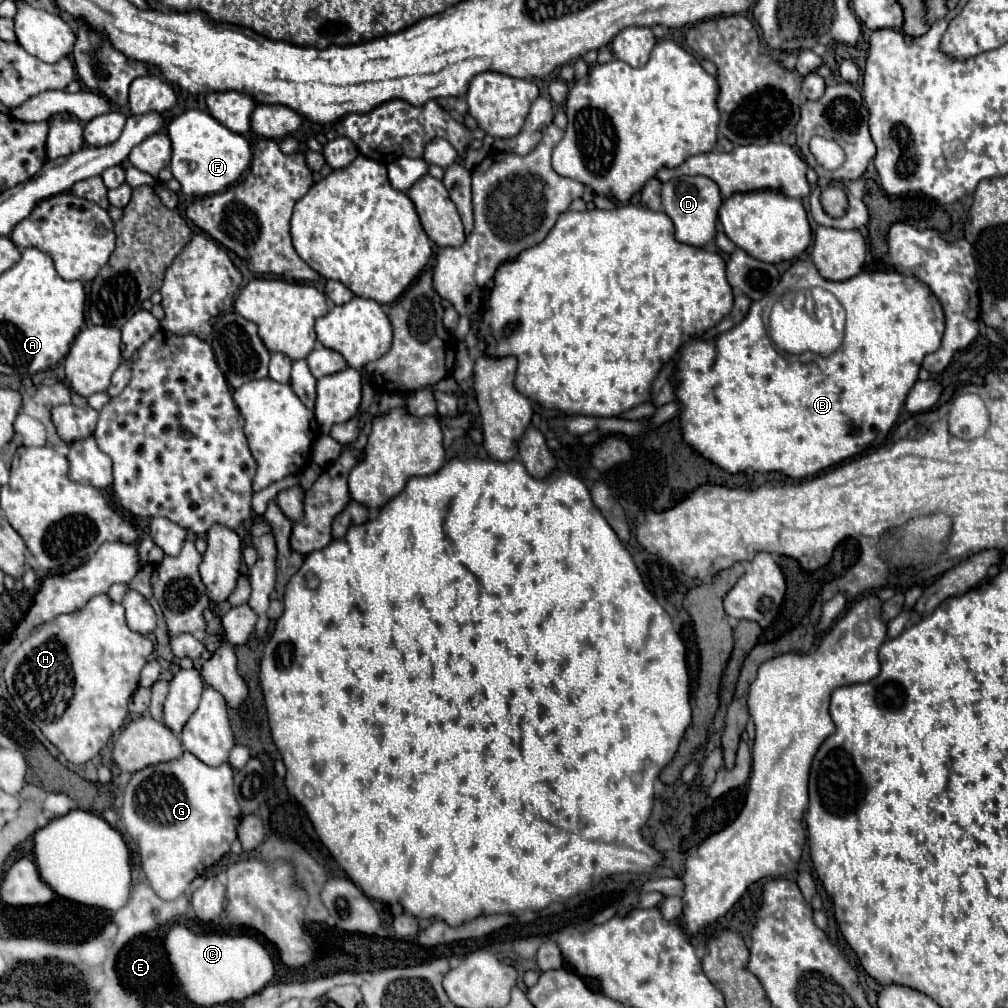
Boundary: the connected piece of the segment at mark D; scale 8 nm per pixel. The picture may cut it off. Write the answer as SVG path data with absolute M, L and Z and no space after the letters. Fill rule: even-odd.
M704 175L674 177L662 185L662 209L676 227L676 239L686 245L706 247L706 243L716 237L716 219L720 205L722 197L718 185Z

